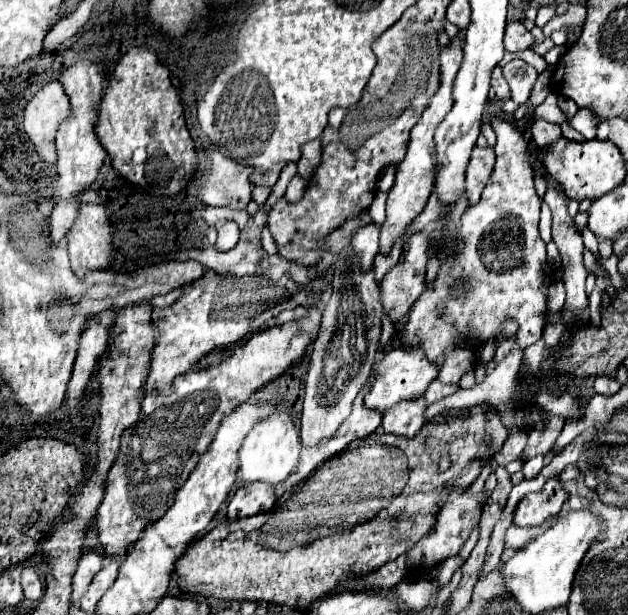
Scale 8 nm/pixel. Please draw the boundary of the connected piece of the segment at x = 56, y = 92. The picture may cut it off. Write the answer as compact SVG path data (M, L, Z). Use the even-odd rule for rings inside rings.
M52 80L30 98L24 110L24 130L28 138L34 142L36 152L50 164L56 162L54 134L58 130L58 124L70 114L70 104L64 96L66 92L62 84L58 80Z

